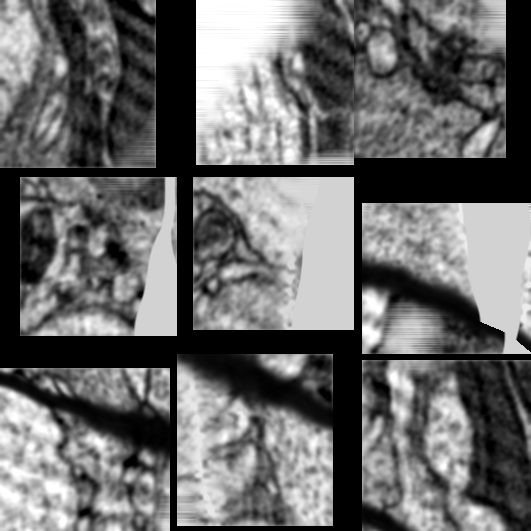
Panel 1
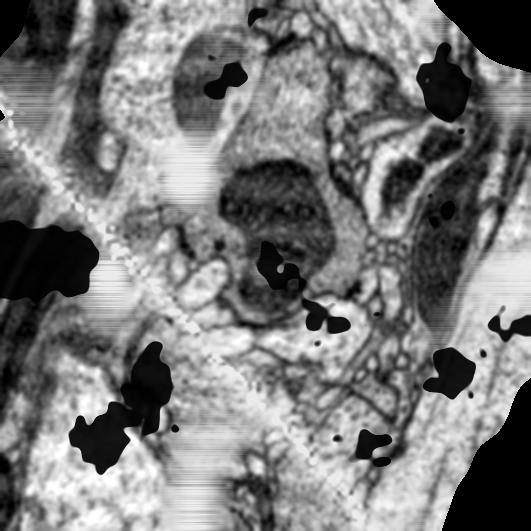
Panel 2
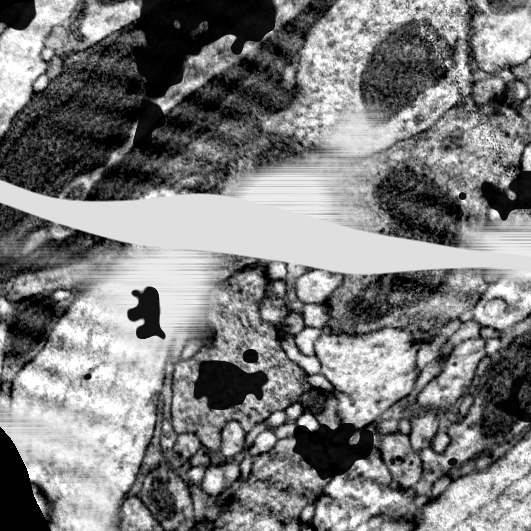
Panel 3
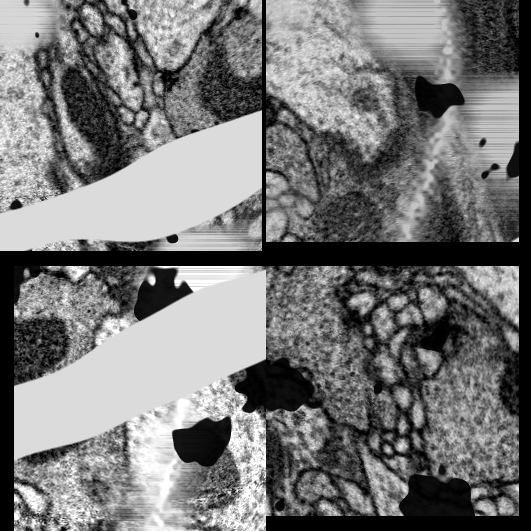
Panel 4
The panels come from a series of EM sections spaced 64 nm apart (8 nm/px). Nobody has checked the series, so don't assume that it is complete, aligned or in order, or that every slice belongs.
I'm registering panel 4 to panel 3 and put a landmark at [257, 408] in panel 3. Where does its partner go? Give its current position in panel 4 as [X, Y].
[437, 407]

